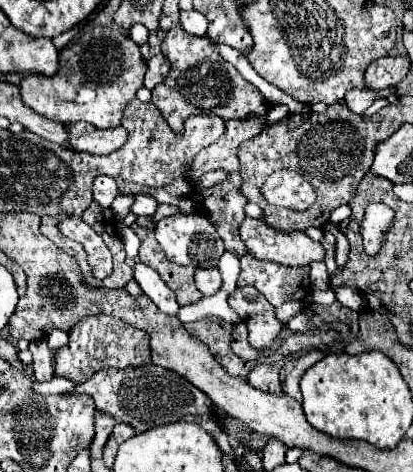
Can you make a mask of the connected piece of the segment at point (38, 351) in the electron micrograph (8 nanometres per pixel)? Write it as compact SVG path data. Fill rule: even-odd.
M35 340L29 346L31 354L33 354L33 374L39 382L47 382L53 378L53 370L49 370L49 366L53 366L53 356L51 350L47 348L45 340Z

